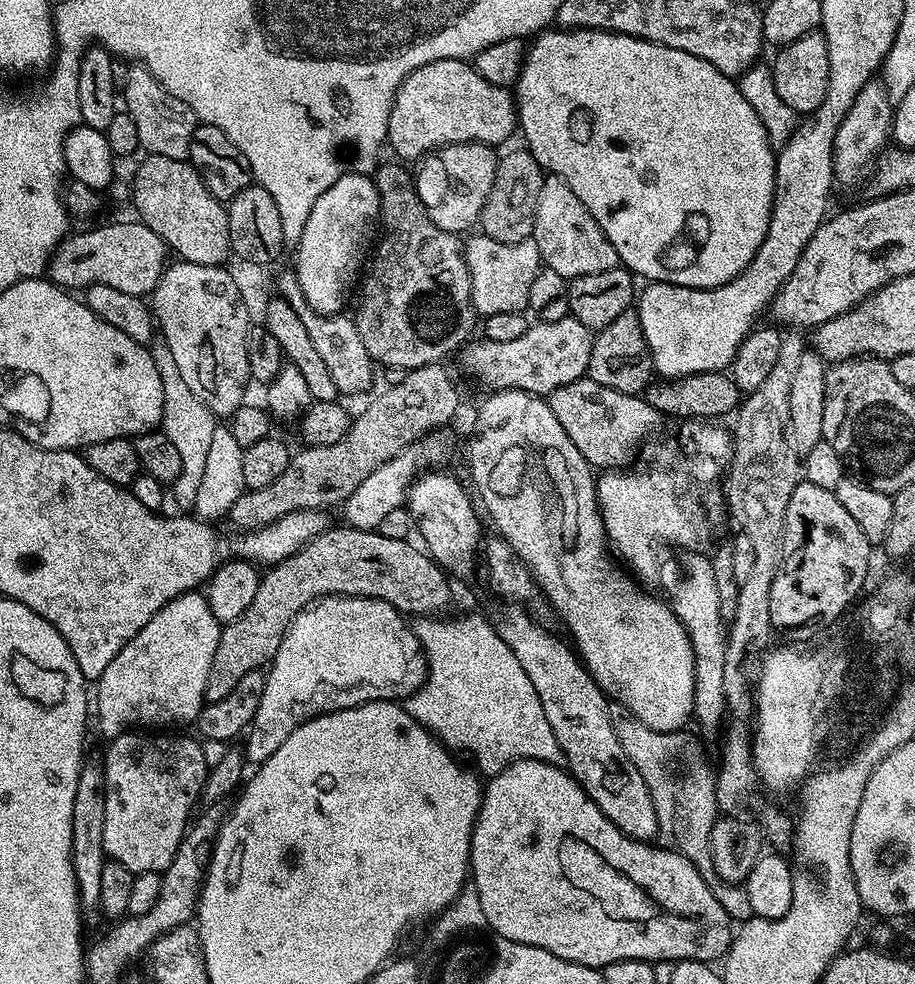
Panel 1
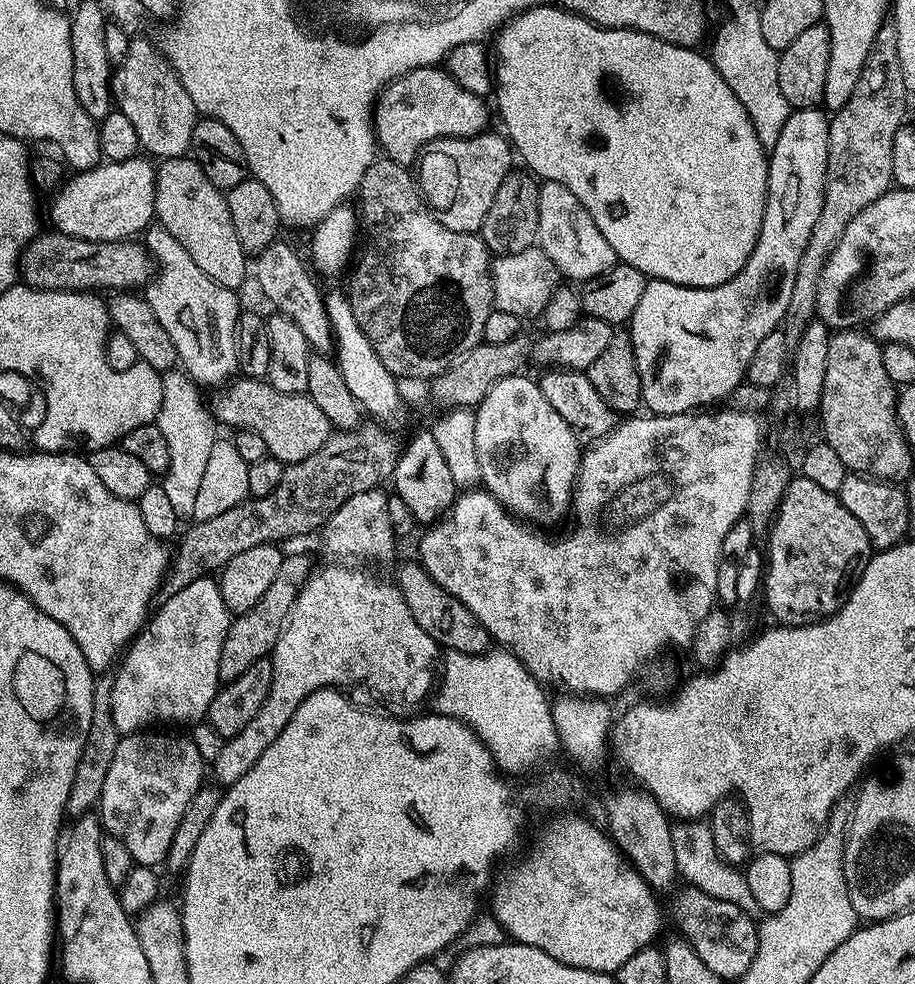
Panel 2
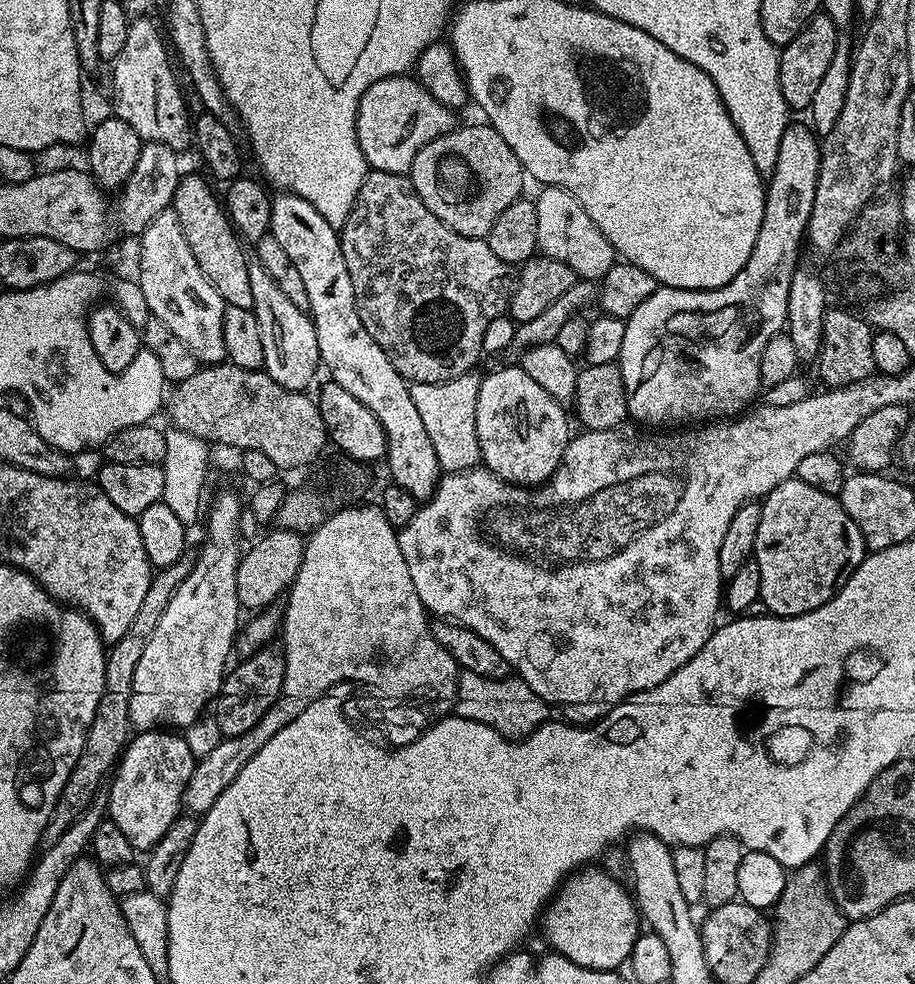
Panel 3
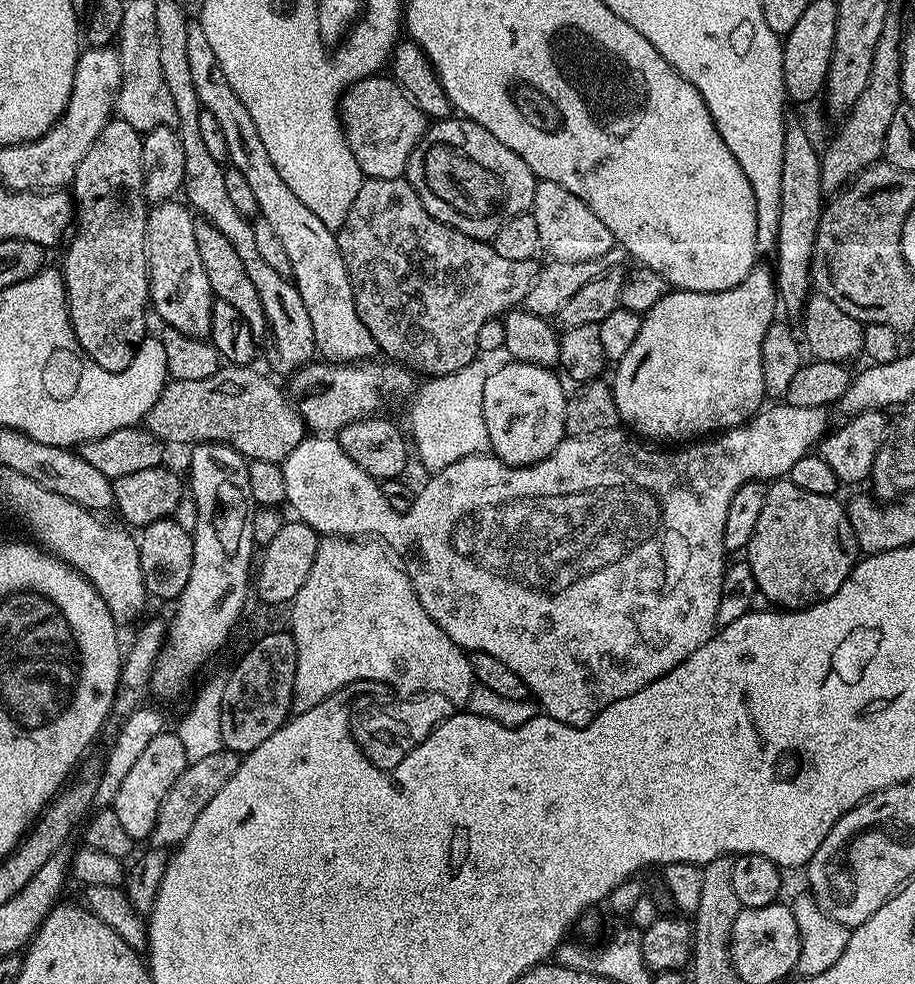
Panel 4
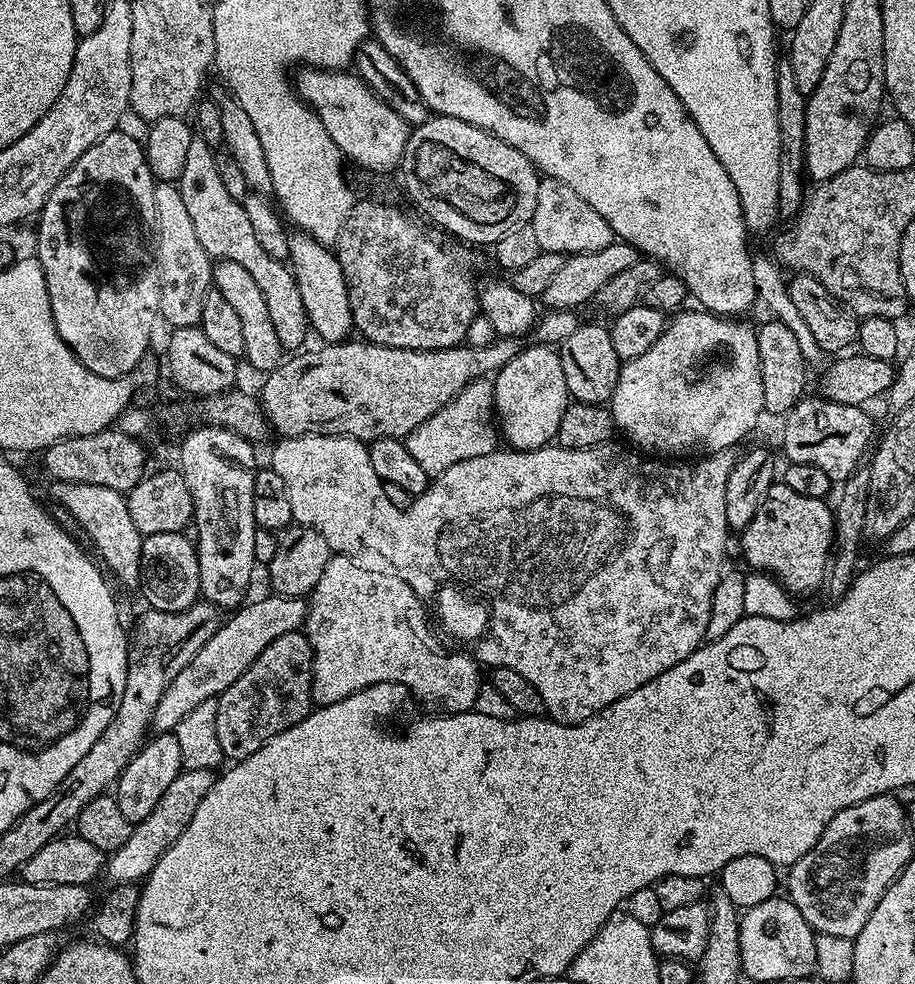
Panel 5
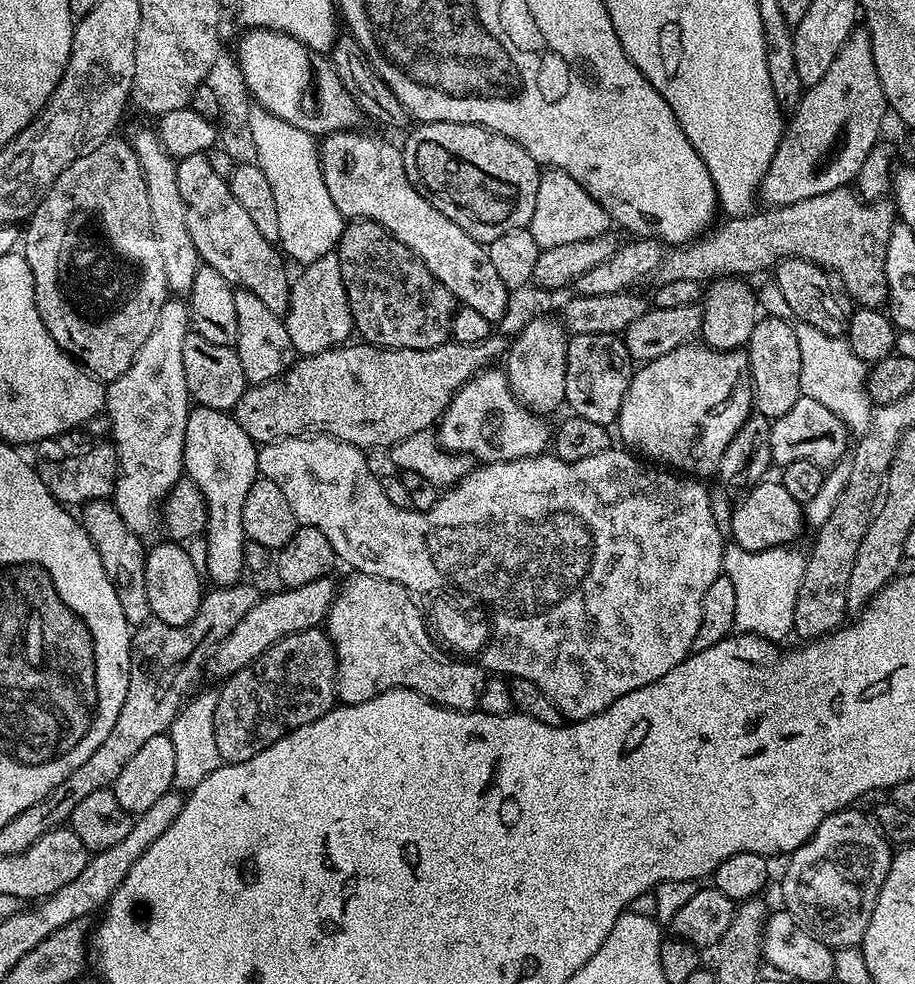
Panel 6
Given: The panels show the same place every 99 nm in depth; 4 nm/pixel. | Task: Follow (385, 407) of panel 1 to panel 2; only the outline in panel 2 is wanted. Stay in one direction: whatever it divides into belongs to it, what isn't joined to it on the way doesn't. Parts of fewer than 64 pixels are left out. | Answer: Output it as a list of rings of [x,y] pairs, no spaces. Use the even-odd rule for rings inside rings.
[[[521,334],[510,338],[510,342],[501,342],[499,344],[481,343],[474,350],[470,350],[467,356],[464,356],[456,364],[444,371],[442,376],[437,376],[431,381],[430,392],[441,404],[441,409],[451,410],[454,408],[475,409],[477,404],[486,398],[486,394],[502,378],[515,376],[521,371],[520,368],[534,352],[533,337],[527,334]],[[364,422],[351,432],[337,431],[328,437],[322,450],[314,450],[310,458],[289,464],[282,474],[282,482],[270,494],[248,498],[225,513],[208,521],[195,521],[179,537],[180,545],[171,553],[168,570],[160,582],[161,601],[168,600],[182,586],[190,586],[199,576],[206,576],[224,568],[230,558],[254,546],[276,544],[291,536],[304,536],[307,532],[323,529],[332,517],[354,494],[391,481],[392,471],[400,457],[401,445],[391,436],[387,427],[376,422]]]

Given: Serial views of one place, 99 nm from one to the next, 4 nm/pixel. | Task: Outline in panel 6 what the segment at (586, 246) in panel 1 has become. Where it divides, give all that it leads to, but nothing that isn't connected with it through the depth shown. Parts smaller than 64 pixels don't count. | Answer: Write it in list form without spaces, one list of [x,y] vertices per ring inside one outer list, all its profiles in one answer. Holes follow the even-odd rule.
[[[548,168],[541,171],[538,182],[538,198],[534,202],[534,218],[527,226],[534,234],[534,242],[540,249],[550,246],[563,246],[569,242],[586,242],[586,238],[598,238],[609,231],[610,221],[606,210],[570,178],[561,168]]]

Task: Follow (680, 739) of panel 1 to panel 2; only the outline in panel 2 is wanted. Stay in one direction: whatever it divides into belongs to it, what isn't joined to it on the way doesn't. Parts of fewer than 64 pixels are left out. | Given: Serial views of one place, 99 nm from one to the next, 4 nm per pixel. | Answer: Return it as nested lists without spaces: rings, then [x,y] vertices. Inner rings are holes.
[[[703,819],[682,820],[672,824],[670,842],[674,846],[674,862],[677,877],[687,887],[718,898],[722,902],[734,902],[743,912],[756,914],[760,912],[758,902],[754,902],[754,894],[750,894],[750,886],[746,882],[744,872],[739,867],[724,863],[714,846],[714,834]]]

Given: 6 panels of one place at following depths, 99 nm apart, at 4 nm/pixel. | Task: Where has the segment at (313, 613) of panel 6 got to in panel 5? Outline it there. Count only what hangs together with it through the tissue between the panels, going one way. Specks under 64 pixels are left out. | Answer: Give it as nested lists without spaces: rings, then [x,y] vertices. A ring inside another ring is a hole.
[[[267,595],[253,604],[248,602],[235,609],[229,615],[232,617],[229,620],[227,617],[221,623],[220,629],[210,637],[206,646],[202,646],[202,650],[198,650],[198,654],[194,654],[194,658],[190,658],[186,666],[182,666],[182,670],[175,676],[174,682],[166,686],[166,694],[162,694],[158,706],[154,708],[150,725],[153,733],[175,733],[178,722],[182,722],[182,718],[186,718],[186,714],[190,714],[194,706],[217,699],[230,686],[234,686],[234,682],[238,682],[238,678],[242,678],[242,674],[250,670],[254,658],[258,658],[258,654],[262,654],[262,650],[266,650],[266,646],[270,646],[274,638],[282,638],[282,634],[295,632],[303,625],[308,605],[301,597]]]

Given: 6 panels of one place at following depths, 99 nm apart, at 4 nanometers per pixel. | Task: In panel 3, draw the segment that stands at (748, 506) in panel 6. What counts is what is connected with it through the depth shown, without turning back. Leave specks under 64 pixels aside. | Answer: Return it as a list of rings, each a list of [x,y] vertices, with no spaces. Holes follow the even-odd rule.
[[[795,478],[774,486],[774,490],[770,490],[767,496],[763,497],[760,509],[762,510],[762,522],[758,526],[758,538],[754,542],[754,564],[758,568],[758,574],[761,575],[759,603],[765,604],[768,607],[765,609],[773,616],[801,616],[810,610],[818,610],[818,606],[830,602],[830,598],[834,598],[834,594],[838,594],[842,590],[842,586],[848,581],[850,574],[854,574],[854,570],[858,570],[858,566],[864,561],[866,549],[858,526],[854,526],[850,514],[846,514],[846,510],[837,497],[822,494],[822,490],[814,490],[814,486],[806,486],[806,482]]]

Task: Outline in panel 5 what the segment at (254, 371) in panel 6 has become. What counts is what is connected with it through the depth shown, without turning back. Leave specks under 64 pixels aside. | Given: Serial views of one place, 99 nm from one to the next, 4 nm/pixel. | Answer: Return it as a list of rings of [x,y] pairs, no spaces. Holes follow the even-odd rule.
[[[217,260],[212,265],[212,283],[242,321],[243,359],[248,360],[249,366],[260,372],[259,374],[267,374],[280,367],[286,359],[286,350],[282,342],[278,342],[274,321],[270,319],[270,310],[266,310],[266,298],[262,290],[258,290],[258,282],[254,282],[250,270],[238,266],[238,262],[233,260]]]

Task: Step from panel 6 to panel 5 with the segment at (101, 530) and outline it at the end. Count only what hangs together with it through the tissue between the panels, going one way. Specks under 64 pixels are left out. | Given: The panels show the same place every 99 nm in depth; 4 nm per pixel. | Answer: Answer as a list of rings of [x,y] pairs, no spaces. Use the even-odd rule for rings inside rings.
[[[65,480],[55,481],[51,486],[53,498],[80,523],[81,530],[88,535],[87,543],[96,547],[95,555],[102,561],[110,576],[112,571],[111,579],[124,588],[139,589],[144,537],[138,526],[134,526],[134,518],[130,518],[127,495],[118,490],[110,490],[110,486],[75,484]]]

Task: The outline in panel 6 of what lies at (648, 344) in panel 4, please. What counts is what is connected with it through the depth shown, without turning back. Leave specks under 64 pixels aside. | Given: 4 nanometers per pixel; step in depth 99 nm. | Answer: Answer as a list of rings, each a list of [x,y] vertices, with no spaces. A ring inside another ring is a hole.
[[[689,342],[662,354],[657,360],[641,363],[633,371],[614,428],[620,431],[625,449],[635,450],[657,465],[671,466],[677,473],[705,478],[717,471],[722,450],[726,450],[730,438],[734,438],[742,422],[746,422],[753,412],[752,373],[748,370],[747,355],[740,350],[718,352],[703,343]]]

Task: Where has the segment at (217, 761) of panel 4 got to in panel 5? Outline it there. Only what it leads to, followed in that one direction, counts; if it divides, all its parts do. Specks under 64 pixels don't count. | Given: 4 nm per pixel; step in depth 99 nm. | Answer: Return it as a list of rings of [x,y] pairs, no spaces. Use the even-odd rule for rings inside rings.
[[[189,768],[181,770],[178,778],[174,778],[174,782],[166,786],[166,794],[158,798],[154,810],[150,810],[146,818],[133,823],[130,839],[107,857],[106,876],[112,879],[111,883],[113,885],[132,884],[147,878],[154,870],[158,858],[162,858],[162,854],[166,854],[166,850],[170,850],[170,846],[174,846],[174,842],[182,838],[182,830],[186,830],[194,810],[198,810],[198,802],[206,798],[215,781],[213,770],[190,770]]]

